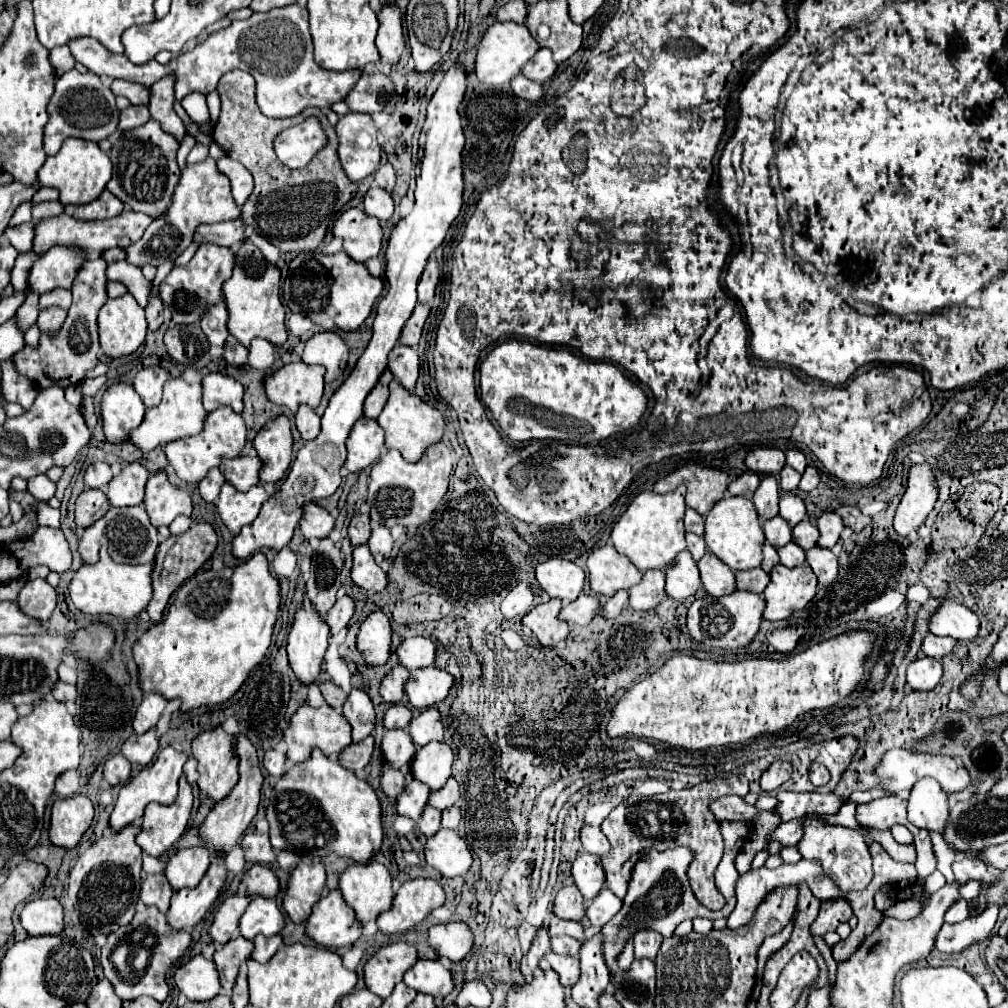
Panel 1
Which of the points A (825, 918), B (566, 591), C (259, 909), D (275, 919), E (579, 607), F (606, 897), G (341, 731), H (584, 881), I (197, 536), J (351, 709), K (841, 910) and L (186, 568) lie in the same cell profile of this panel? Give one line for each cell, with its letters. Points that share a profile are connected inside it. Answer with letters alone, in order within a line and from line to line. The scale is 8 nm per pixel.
A K
B
C D
E
F
G
H
I L
J

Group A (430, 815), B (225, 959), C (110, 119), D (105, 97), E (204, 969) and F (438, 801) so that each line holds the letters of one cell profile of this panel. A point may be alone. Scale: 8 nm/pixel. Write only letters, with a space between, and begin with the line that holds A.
A
B
C D
E
F

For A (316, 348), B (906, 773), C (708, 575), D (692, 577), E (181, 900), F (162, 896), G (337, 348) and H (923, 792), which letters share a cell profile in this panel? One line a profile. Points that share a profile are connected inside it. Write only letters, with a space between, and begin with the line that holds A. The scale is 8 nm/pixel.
A G
B
C
D
E
F
H

